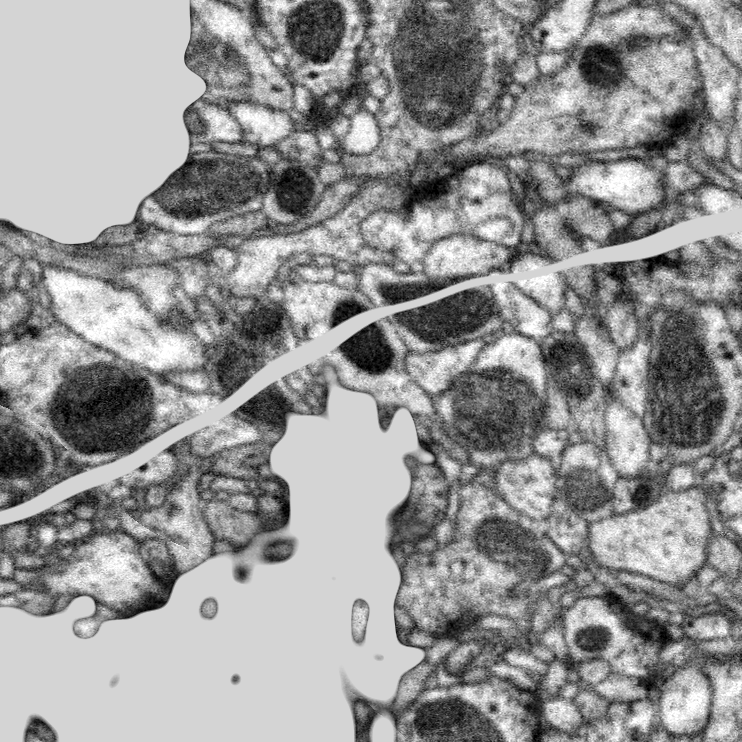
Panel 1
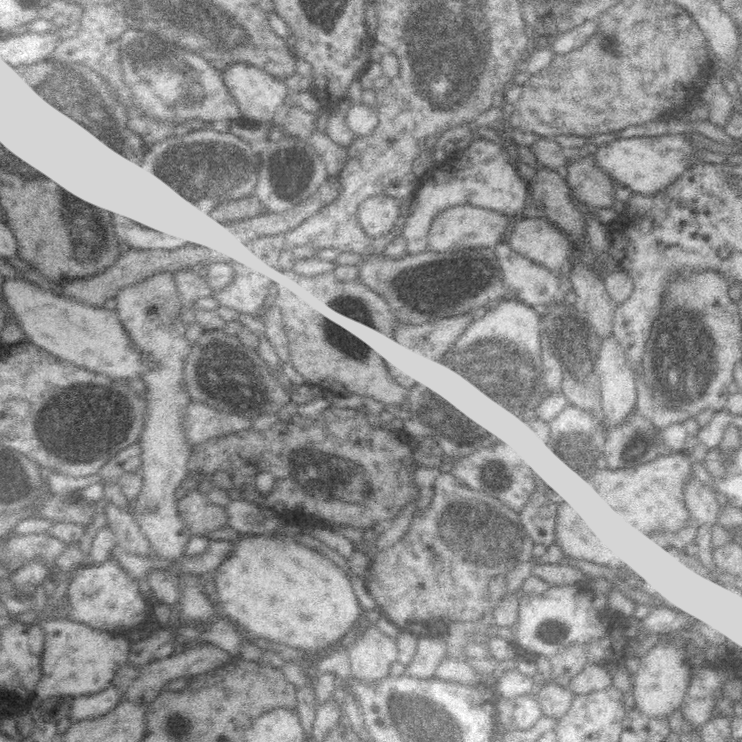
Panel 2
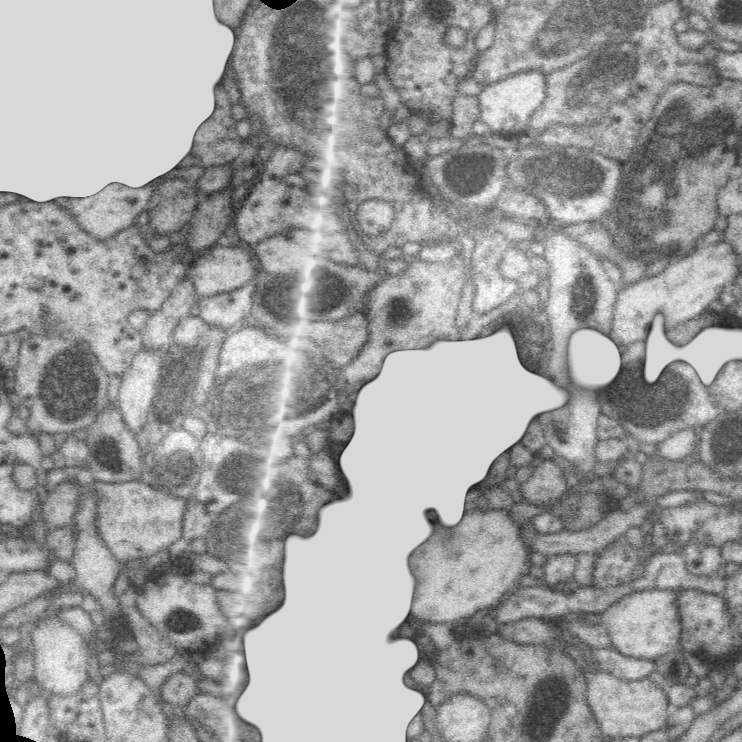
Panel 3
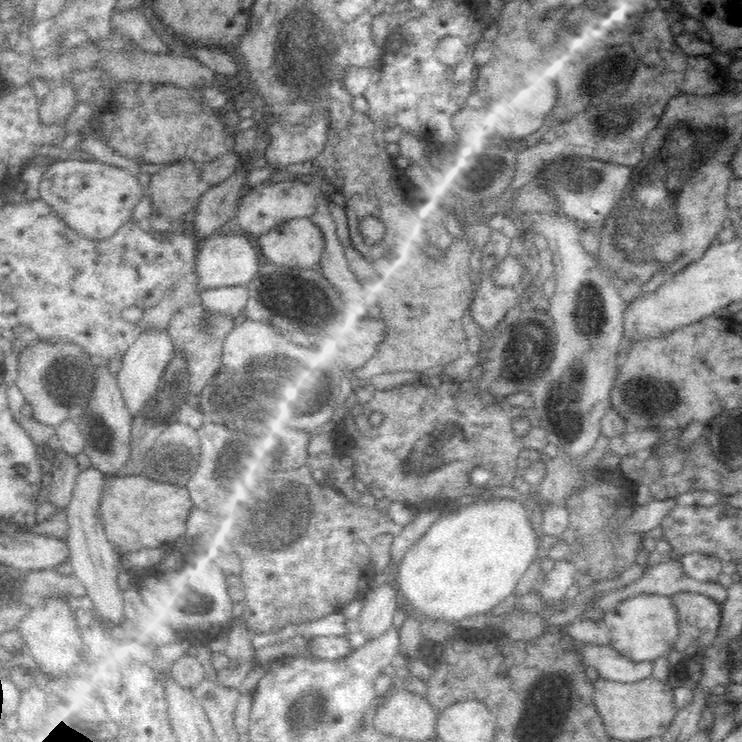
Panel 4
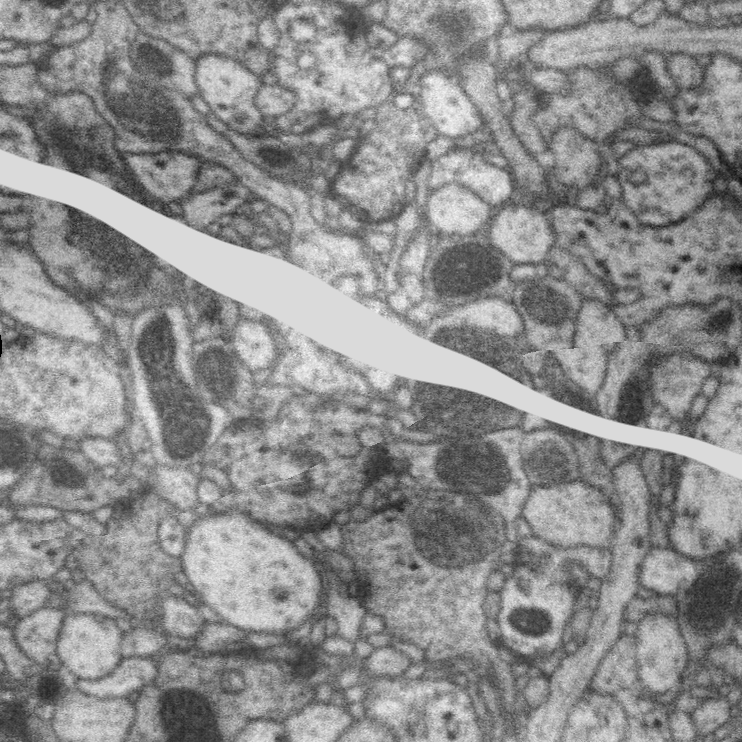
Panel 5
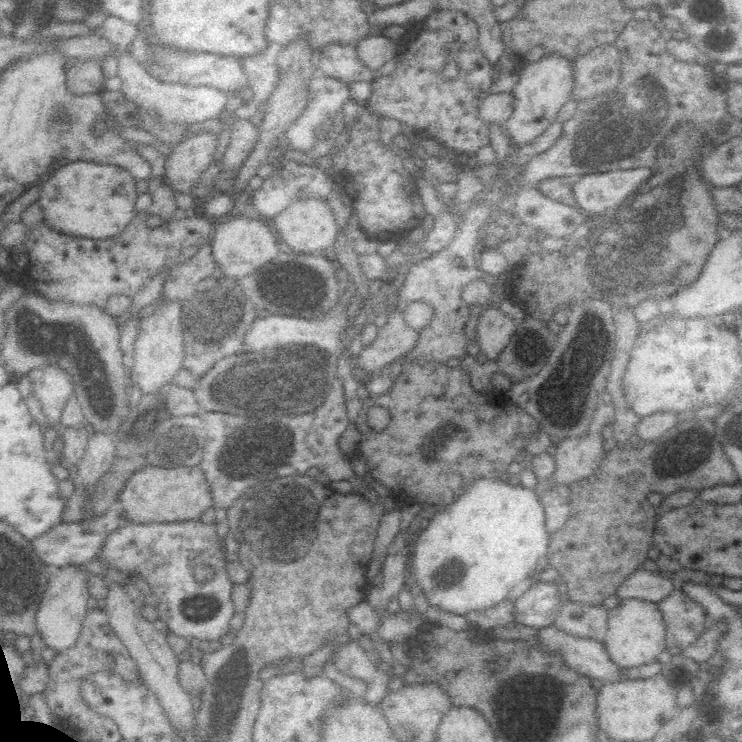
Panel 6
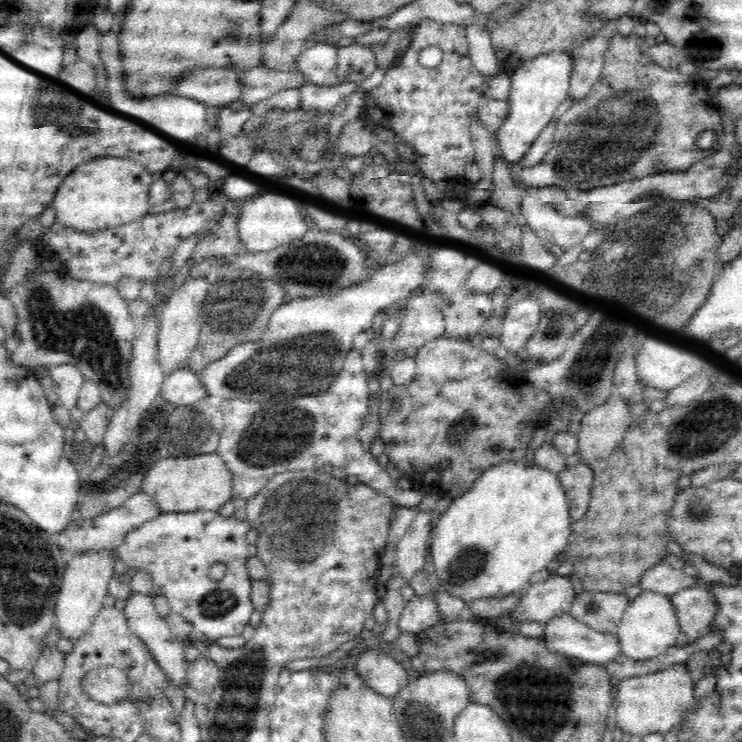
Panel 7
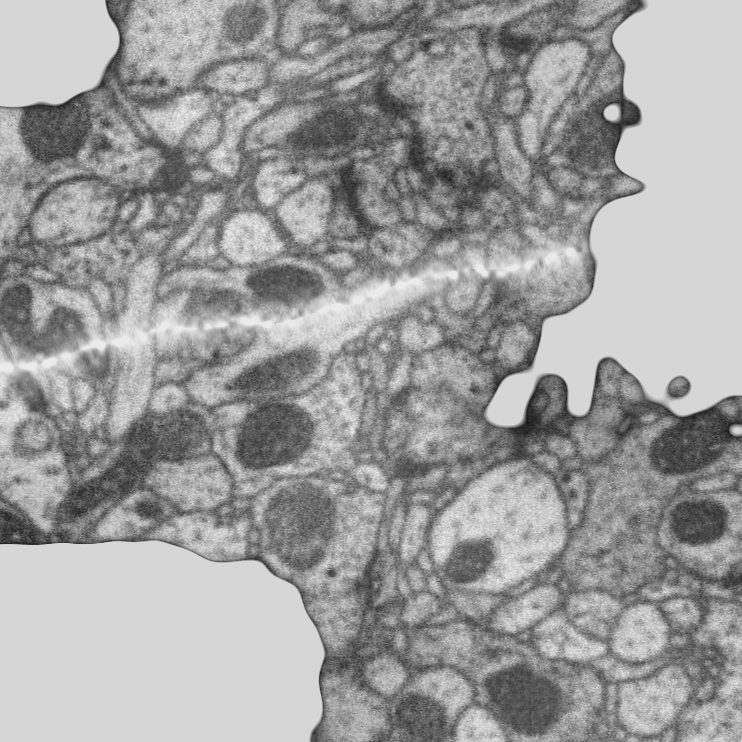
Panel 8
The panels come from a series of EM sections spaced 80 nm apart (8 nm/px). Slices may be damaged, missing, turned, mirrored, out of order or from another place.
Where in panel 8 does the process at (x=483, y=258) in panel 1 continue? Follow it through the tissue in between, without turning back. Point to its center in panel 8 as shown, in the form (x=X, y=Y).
(x=305, y=214)

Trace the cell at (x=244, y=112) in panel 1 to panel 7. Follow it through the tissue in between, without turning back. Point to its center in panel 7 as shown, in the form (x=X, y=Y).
(x=536, y=88)

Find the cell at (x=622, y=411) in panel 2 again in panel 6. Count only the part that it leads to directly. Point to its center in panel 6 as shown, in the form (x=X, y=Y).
(x=159, y=351)

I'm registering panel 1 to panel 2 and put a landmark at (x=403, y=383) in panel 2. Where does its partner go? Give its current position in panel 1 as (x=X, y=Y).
(x=419, y=387)

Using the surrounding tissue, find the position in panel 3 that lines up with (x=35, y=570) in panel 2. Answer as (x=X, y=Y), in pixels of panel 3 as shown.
(x=692, y=538)

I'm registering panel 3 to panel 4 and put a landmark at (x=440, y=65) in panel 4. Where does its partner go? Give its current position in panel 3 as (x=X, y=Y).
(x=445, y=49)

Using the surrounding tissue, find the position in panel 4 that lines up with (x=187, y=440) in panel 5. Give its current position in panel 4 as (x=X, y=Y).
(x=561, y=414)

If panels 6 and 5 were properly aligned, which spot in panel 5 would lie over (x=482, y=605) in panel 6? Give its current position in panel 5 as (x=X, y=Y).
(x=242, y=621)

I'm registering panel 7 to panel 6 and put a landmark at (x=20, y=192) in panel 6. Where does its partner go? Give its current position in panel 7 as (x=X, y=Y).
(x=36, y=182)

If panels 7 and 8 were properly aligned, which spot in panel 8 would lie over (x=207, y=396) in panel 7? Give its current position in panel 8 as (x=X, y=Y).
(x=199, y=403)

